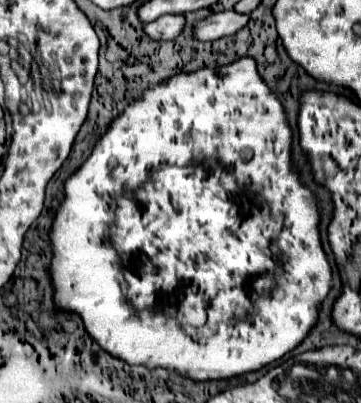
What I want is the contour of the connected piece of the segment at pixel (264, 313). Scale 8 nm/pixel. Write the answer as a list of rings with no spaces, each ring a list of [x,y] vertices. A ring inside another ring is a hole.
[[[244,56],[244,58],[236,60],[234,64],[224,66],[224,68],[220,68],[220,70],[202,68],[202,70],[196,70],[196,72],[190,72],[190,74],[178,74],[178,76],[172,78],[172,80],[168,80],[168,82],[156,86],[156,88],[146,90],[140,100],[132,102],[132,104],[110,124],[108,132],[106,132],[106,134],[98,140],[98,144],[94,146],[90,158],[80,166],[80,170],[76,170],[76,172],[70,176],[70,180],[66,180],[66,200],[60,204],[58,214],[56,214],[56,220],[54,220],[54,224],[52,224],[52,232],[50,232],[52,250],[54,250],[54,262],[50,264],[50,272],[52,272],[54,290],[56,290],[56,294],[54,294],[56,306],[62,308],[62,310],[70,310],[70,312],[80,314],[82,320],[84,320],[84,326],[86,326],[88,334],[94,336],[94,340],[96,340],[106,352],[110,352],[110,354],[114,354],[114,356],[126,360],[128,364],[142,364],[142,366],[148,366],[148,368],[158,368],[158,366],[162,366],[162,368],[174,368],[174,370],[180,370],[180,374],[186,374],[186,376],[190,376],[190,378],[194,378],[194,380],[232,378],[232,376],[240,376],[240,374],[244,374],[244,372],[254,372],[254,370],[262,368],[264,364],[274,362],[276,358],[282,358],[286,352],[290,352],[292,348],[296,348],[296,346],[306,338],[306,334],[310,332],[310,328],[316,324],[316,308],[318,308],[318,304],[326,298],[328,288],[330,288],[330,284],[332,284],[332,270],[330,270],[330,264],[328,264],[328,260],[326,260],[326,254],[324,254],[324,250],[322,250],[322,246],[320,246],[318,208],[316,208],[316,202],[314,202],[312,194],[310,194],[304,186],[300,186],[300,182],[298,182],[298,174],[294,172],[294,168],[292,168],[292,164],[290,164],[290,146],[292,146],[292,132],[290,132],[288,122],[286,122],[286,112],[284,112],[282,104],[278,102],[278,98],[268,90],[268,86],[266,86],[266,84],[262,82],[262,78],[258,76],[258,72],[256,72],[256,60],[250,58],[250,56]],[[196,168],[200,168],[200,170],[202,170],[202,168],[206,168],[206,170],[212,168],[212,170],[210,170],[210,176],[208,176],[208,180],[206,180],[206,184],[198,184],[198,186],[196,186],[194,182],[190,182],[190,176],[196,174]],[[116,254],[118,254],[118,256],[130,256],[130,258],[122,258],[122,268],[124,268],[124,272],[126,272],[126,280],[128,280],[128,286],[130,286],[130,288],[128,288],[128,298],[130,298],[130,302],[132,302],[136,308],[146,308],[146,306],[148,306],[146,310],[134,310],[134,306],[130,306],[130,302],[128,302],[128,298],[126,298],[126,292],[122,290],[122,282],[120,282],[120,280],[122,280],[122,272],[116,270]],[[156,306],[158,306],[158,308],[176,306],[176,310],[178,310],[178,314],[182,314],[182,318],[170,318],[170,314],[162,314],[162,310],[158,310]]]

